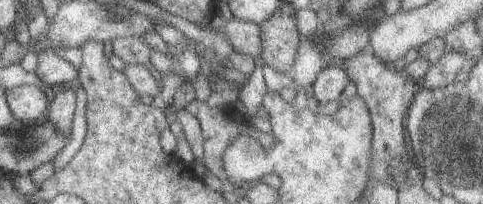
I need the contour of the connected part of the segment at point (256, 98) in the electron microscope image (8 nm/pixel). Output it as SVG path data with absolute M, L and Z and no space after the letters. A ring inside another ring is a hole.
M258 55L254 58L253 71L248 75L248 80L238 88L239 102L246 109L248 124L257 131L270 134L270 121L261 118L260 108L262 97L266 94L266 86L262 78L262 59Z

